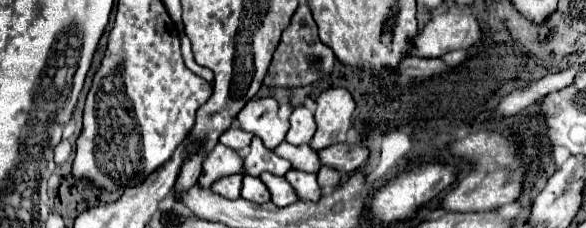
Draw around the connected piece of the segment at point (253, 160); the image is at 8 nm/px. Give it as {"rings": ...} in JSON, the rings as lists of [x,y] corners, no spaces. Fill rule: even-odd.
{"rings":[[[253,137],[249,143],[249,151],[243,157],[243,169],[245,175],[259,177],[259,173],[269,171],[273,175],[285,175],[291,169],[291,163],[277,157],[271,149],[265,149],[259,137]]]}

